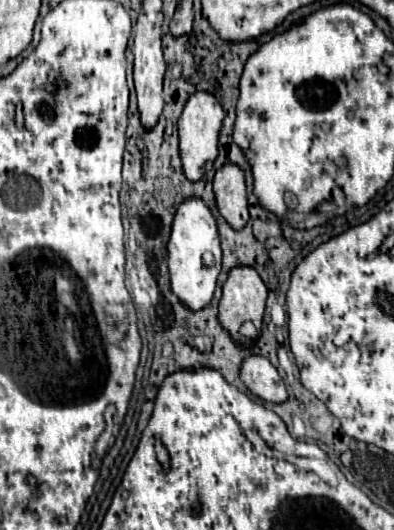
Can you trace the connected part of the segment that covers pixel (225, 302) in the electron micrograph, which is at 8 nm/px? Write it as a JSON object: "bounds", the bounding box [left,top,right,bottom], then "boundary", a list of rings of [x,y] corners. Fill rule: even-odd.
{"bounds":[219,266,267,340],"boundary":[[[237,266],[229,272],[223,284],[223,296],[219,300],[219,322],[229,332],[233,340],[239,340],[239,326],[247,320],[261,330],[261,320],[265,312],[267,288],[255,268]]]}

